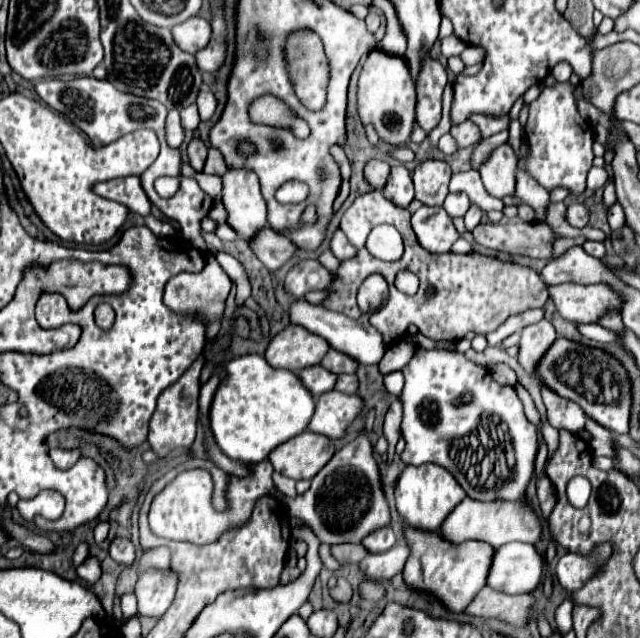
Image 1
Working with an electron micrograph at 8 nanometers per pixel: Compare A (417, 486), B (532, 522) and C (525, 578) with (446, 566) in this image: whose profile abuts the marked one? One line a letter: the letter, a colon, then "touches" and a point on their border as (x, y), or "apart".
A: touches (421, 529)
B: touches (466, 540)
C: touches (489, 566)

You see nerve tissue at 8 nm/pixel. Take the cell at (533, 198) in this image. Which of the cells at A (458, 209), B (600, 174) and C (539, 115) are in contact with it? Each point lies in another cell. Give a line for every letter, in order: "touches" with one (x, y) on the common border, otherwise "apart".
A: apart
B: apart
C: touches (534, 179)

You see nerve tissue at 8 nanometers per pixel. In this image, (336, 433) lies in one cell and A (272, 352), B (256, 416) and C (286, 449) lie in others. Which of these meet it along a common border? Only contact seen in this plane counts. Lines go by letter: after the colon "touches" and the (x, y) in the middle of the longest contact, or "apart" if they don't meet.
A: apart
B: touches (312, 414)
C: touches (322, 435)

